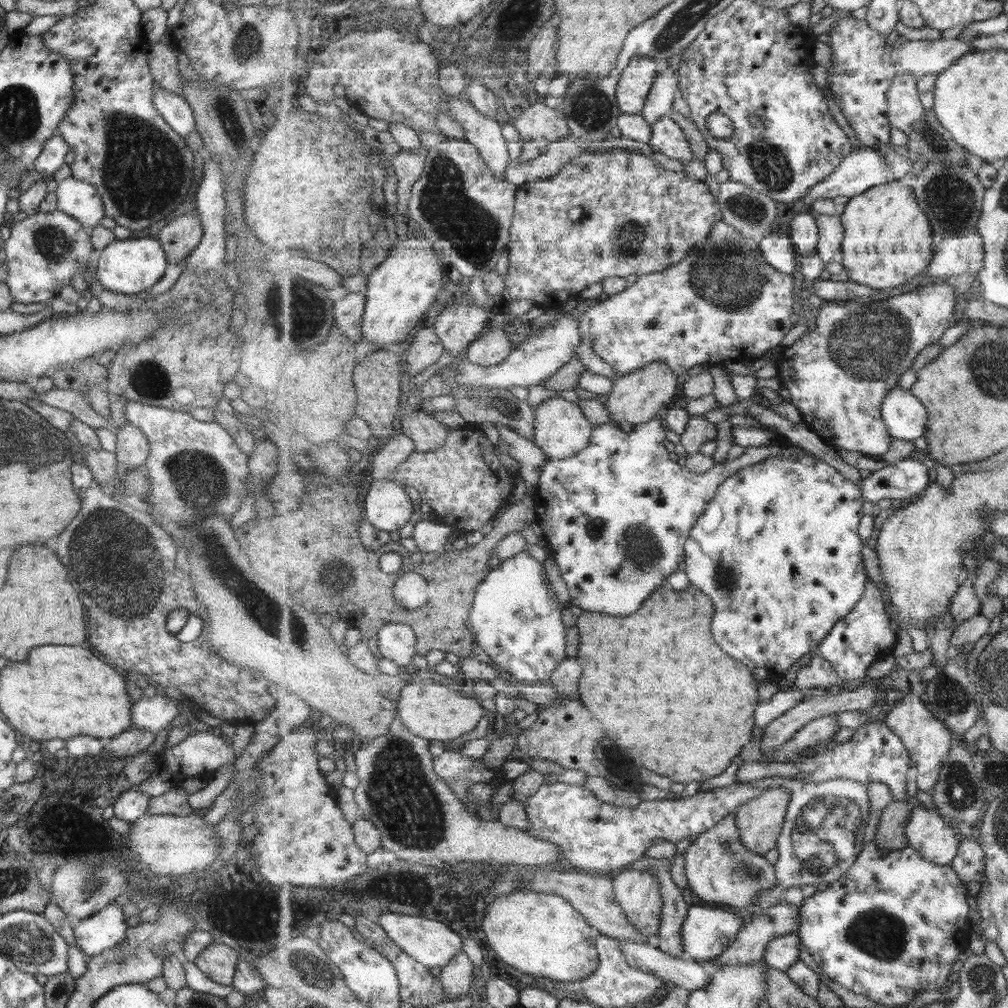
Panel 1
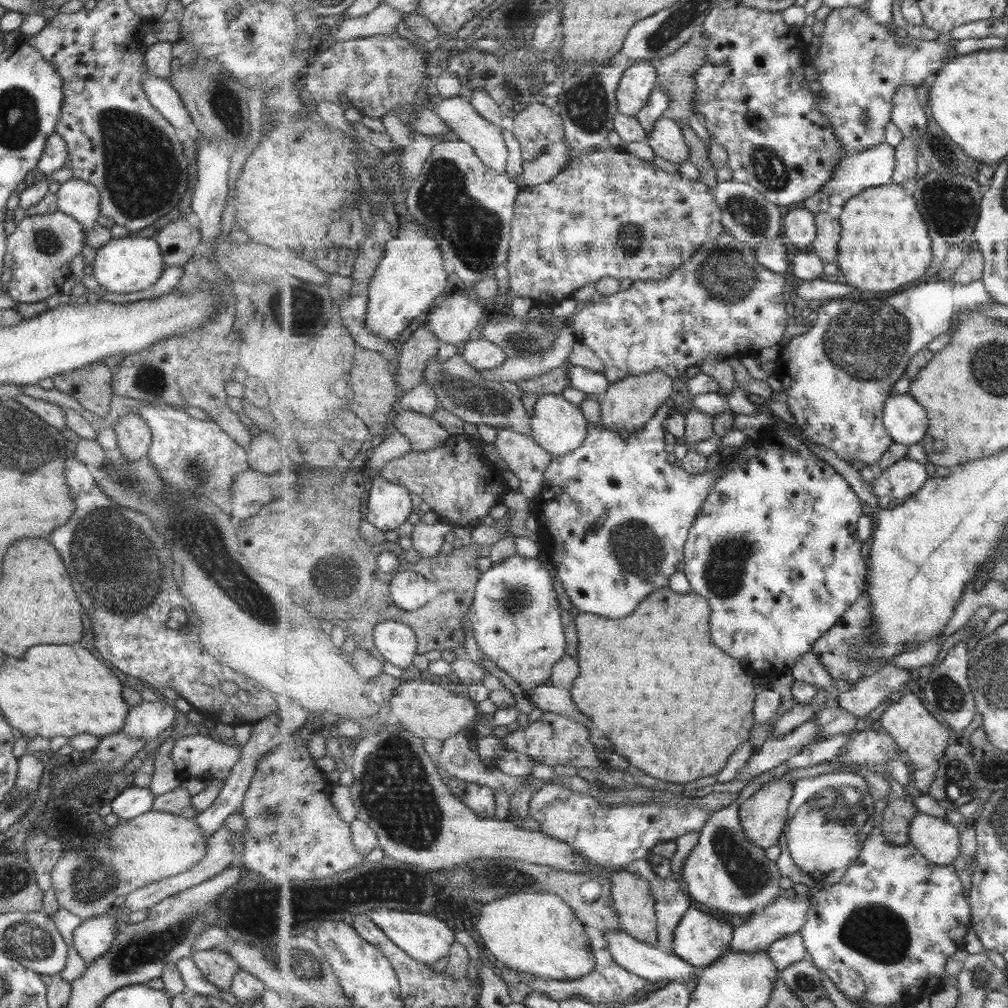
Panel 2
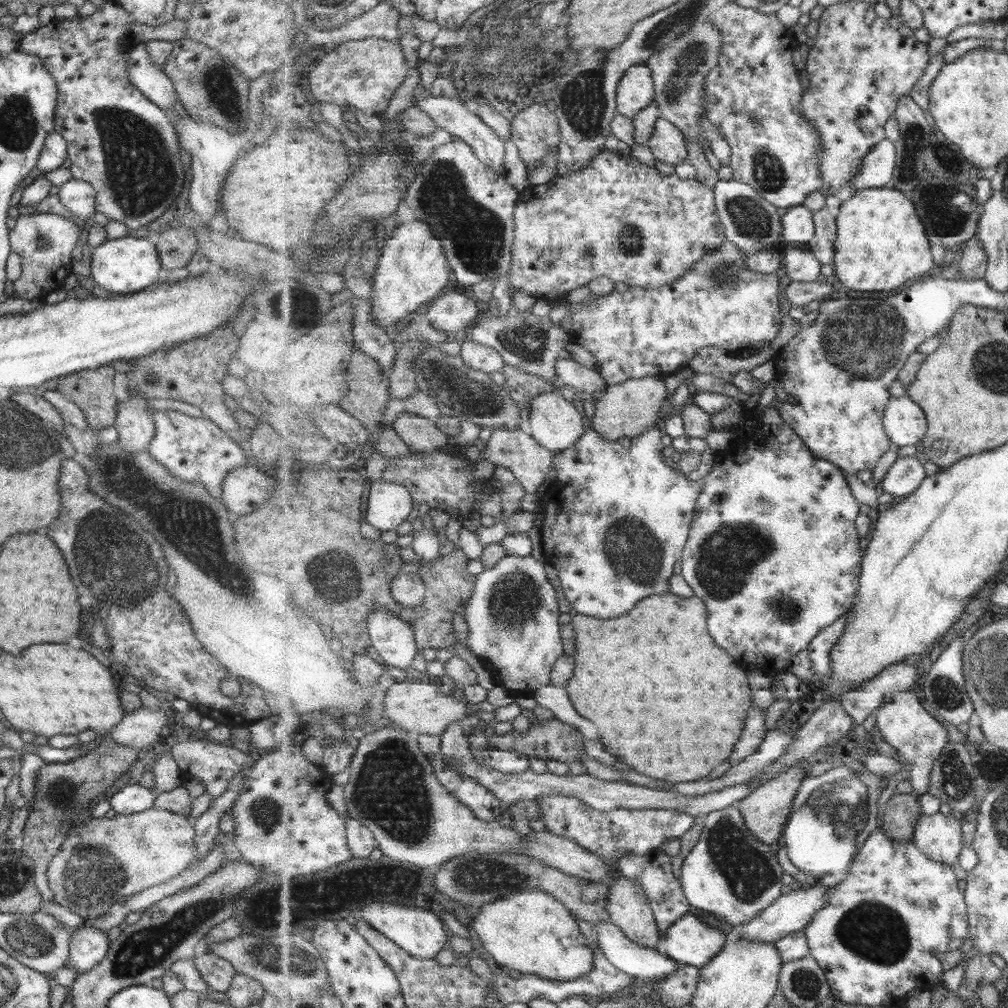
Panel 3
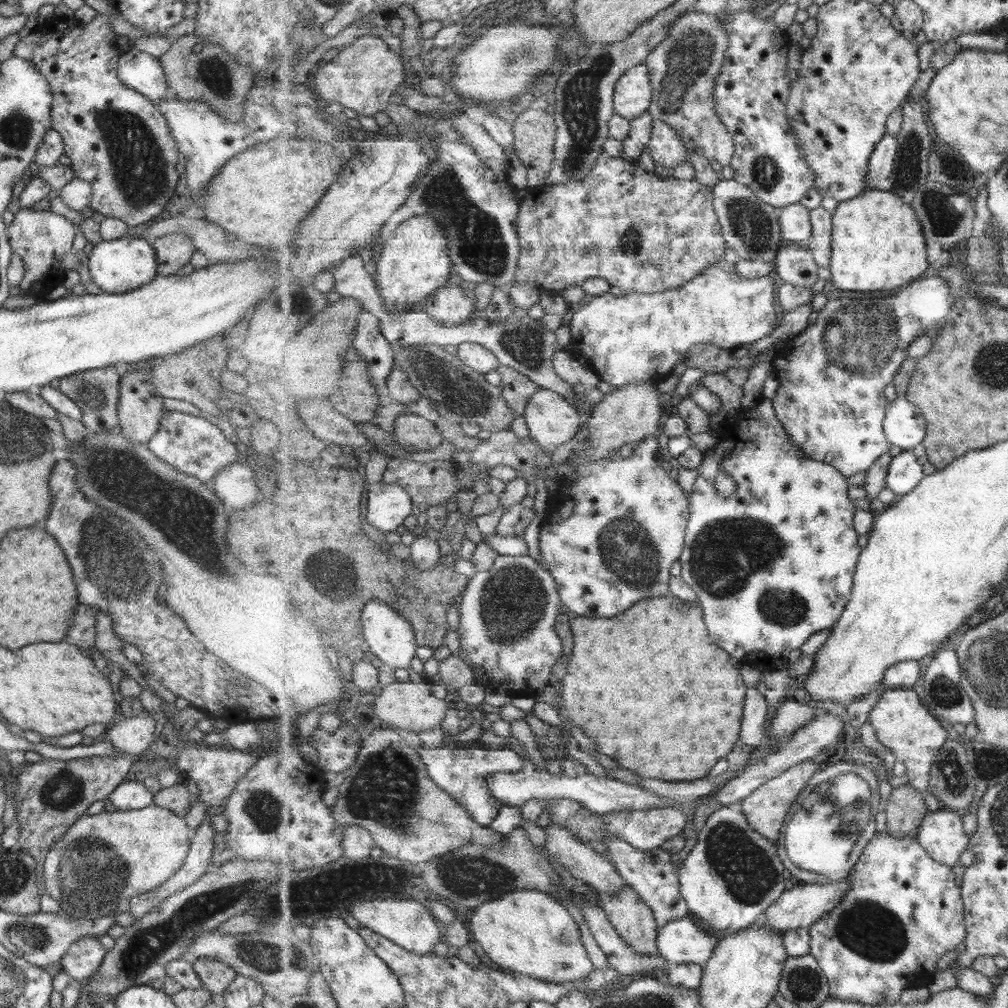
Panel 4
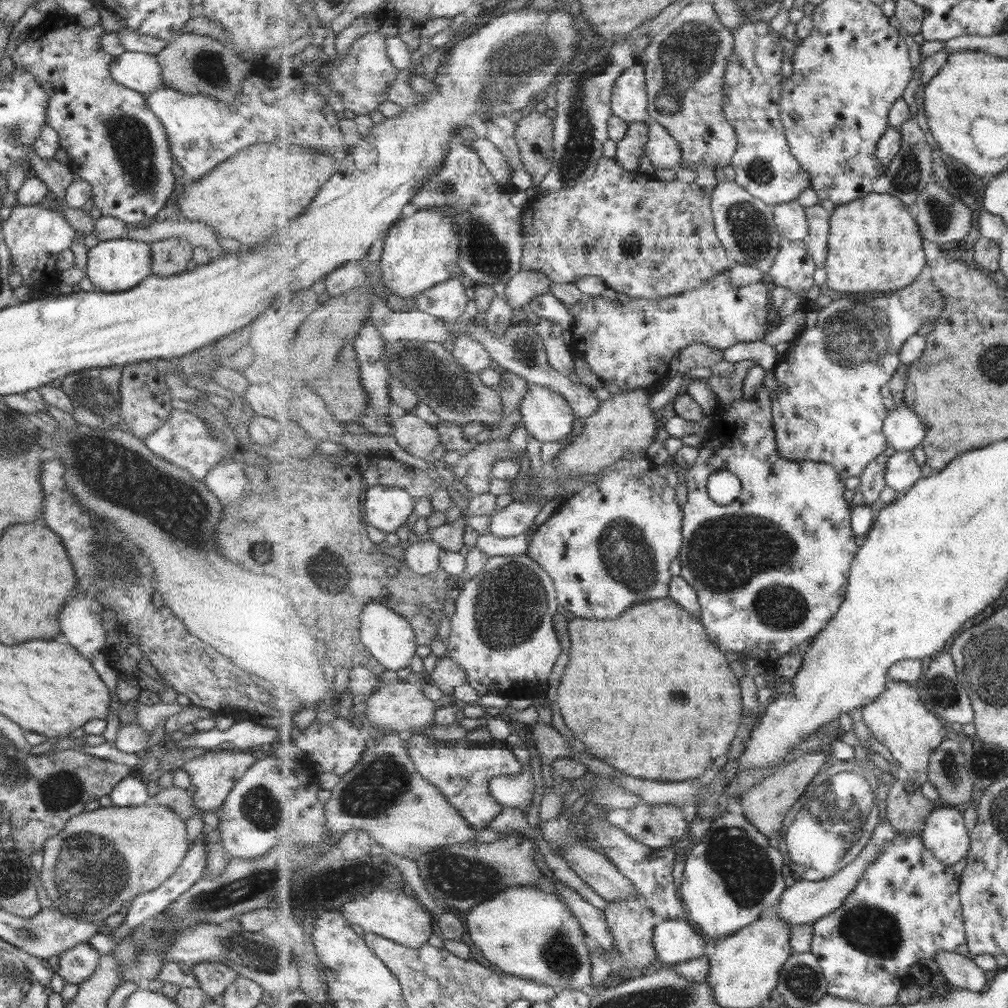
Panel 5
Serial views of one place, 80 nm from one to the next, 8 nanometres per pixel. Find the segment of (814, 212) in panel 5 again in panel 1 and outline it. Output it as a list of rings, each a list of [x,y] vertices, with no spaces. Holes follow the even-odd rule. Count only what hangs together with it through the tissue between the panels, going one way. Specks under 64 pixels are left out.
[[[816,215],[819,229],[818,255],[823,263],[843,261],[842,242],[845,238],[845,227],[842,217],[836,215]]]

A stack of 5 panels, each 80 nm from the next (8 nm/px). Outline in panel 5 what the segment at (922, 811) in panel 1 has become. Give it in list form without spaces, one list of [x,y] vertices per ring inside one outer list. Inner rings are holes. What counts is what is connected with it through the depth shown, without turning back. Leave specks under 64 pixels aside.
[[[943,804],[927,818],[921,838],[939,860],[952,865],[970,854],[970,831],[962,809]]]

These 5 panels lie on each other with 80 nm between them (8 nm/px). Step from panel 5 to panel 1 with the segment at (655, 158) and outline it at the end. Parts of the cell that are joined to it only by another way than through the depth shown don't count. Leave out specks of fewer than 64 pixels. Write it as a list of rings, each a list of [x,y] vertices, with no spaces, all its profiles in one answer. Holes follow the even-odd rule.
[[[670,115],[665,116],[653,125],[650,146],[661,154],[670,159],[676,159],[682,164],[695,159],[685,132]]]

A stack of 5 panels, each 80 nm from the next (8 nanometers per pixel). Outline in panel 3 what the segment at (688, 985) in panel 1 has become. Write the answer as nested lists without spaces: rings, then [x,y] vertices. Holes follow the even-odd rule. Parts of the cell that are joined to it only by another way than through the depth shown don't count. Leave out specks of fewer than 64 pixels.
[[[613,921],[596,922],[598,946],[619,970],[655,983],[672,975],[680,962],[638,942],[633,942]]]

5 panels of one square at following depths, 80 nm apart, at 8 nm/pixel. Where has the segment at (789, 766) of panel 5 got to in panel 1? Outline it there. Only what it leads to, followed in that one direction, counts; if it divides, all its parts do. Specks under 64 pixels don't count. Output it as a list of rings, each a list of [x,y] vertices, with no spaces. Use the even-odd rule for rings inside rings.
[[[769,787],[761,796],[741,805],[736,812],[736,823],[744,845],[757,854],[767,854],[778,848],[791,795],[783,788]]]

